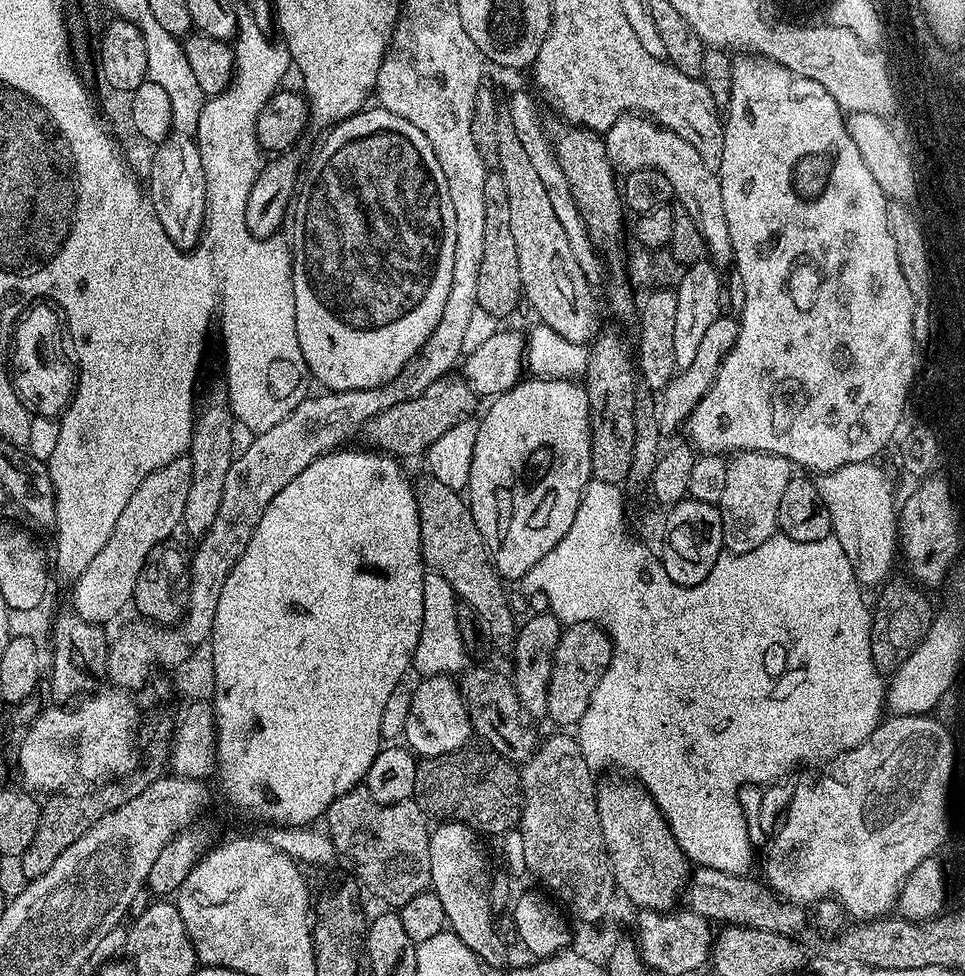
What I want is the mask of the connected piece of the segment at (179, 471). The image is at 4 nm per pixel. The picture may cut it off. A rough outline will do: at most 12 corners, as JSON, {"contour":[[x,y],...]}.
{"contour":[[191,455],[130,494],[106,546],[75,577],[77,616],[129,607],[150,550],[181,527]]}

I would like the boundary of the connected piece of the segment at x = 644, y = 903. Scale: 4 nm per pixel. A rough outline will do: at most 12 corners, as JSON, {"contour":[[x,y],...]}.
{"contour":[[643,790],[596,805],[617,889],[671,913],[690,861]]}

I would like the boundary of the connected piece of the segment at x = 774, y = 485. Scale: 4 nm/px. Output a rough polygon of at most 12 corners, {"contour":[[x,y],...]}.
{"contour":[[741,452],[719,502],[728,552],[749,552],[777,535],[790,479],[786,458]]}

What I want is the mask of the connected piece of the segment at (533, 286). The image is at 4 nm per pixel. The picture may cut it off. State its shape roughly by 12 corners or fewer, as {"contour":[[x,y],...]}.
{"contour":[[507,110],[498,171],[523,299],[541,325],[587,345],[602,328],[546,185]]}

